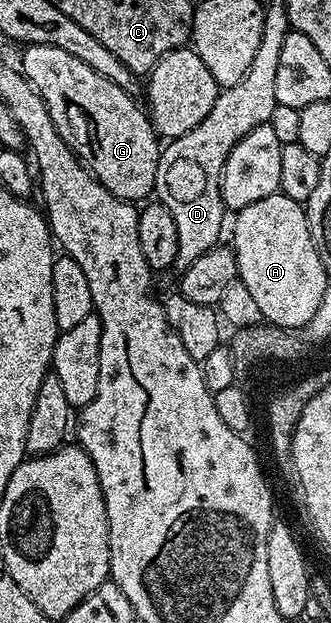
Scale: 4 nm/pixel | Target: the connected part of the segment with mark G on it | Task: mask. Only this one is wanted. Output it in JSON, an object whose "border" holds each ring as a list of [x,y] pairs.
{"border":[[[31,43],[22,51],[25,52],[21,55],[19,70],[29,80],[30,85],[41,92],[59,137],[63,137],[63,141],[72,146],[77,158],[112,195],[130,201],[148,200],[155,191],[155,173],[159,169],[163,143],[148,117],[146,108],[142,104],[140,107],[130,92],[119,89],[115,81],[107,81],[107,77],[95,73],[91,65],[86,65],[79,61],[79,57],[74,57],[72,53],[66,53],[55,45]]]}

